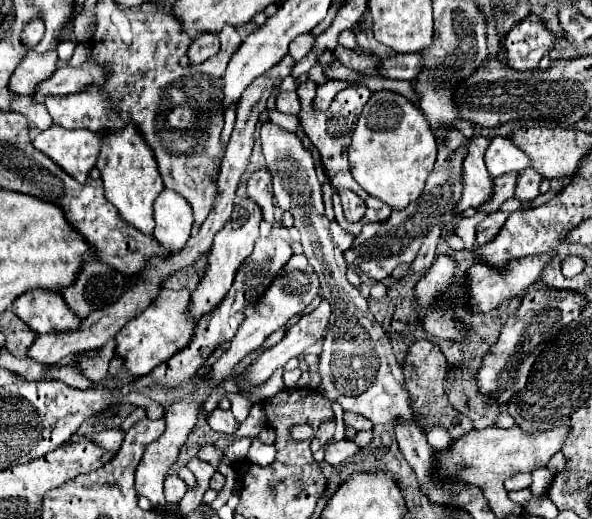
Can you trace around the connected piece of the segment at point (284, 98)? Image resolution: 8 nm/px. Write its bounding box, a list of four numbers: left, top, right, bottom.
[276,91,302,115]

